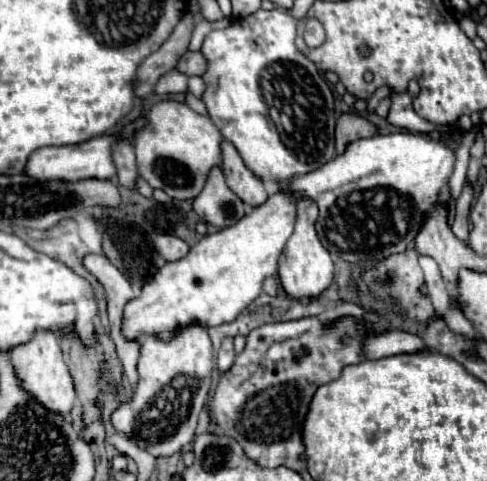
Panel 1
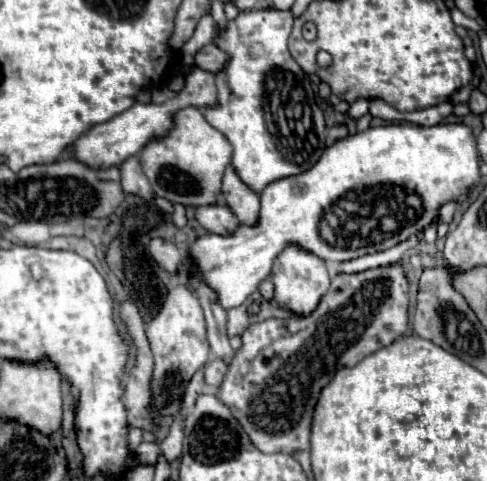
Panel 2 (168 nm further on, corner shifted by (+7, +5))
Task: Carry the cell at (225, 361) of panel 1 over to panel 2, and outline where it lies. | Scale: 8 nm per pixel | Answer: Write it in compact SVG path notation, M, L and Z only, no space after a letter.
M214 358L212 362L206 364L206 368L204 368L204 378L206 378L208 384L220 386L226 370L228 370L228 364L226 364L222 358Z

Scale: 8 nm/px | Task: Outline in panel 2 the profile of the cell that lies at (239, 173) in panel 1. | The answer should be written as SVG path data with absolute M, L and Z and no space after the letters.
M228 166L224 172L222 200L232 208L232 212L236 212L242 224L256 224L260 212L260 196L240 180L232 166Z

